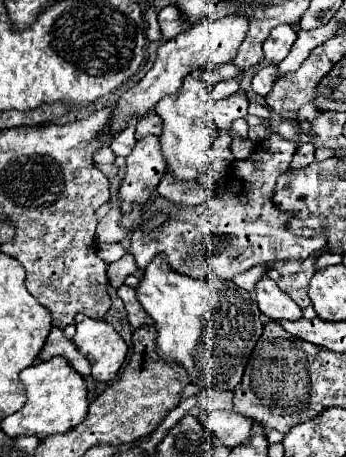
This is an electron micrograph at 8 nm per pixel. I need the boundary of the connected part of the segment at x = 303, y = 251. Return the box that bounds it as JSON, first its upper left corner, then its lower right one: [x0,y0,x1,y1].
[132,134,326,280]

